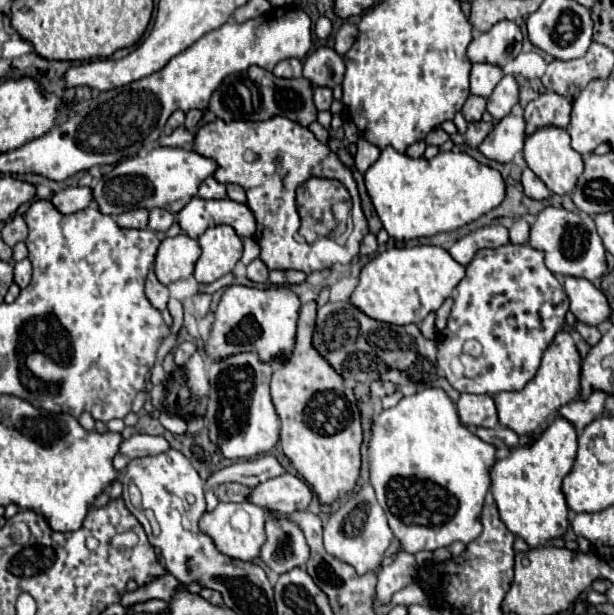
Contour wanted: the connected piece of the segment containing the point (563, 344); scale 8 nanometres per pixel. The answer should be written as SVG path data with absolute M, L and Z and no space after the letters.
M559 331L555 341L545 349L535 379L529 381L521 391L497 393L493 397L497 403L501 425L513 429L517 435L535 433L547 421L547 417L553 415L553 411L579 397L579 381L581 381L581 355L571 335L567 331Z

